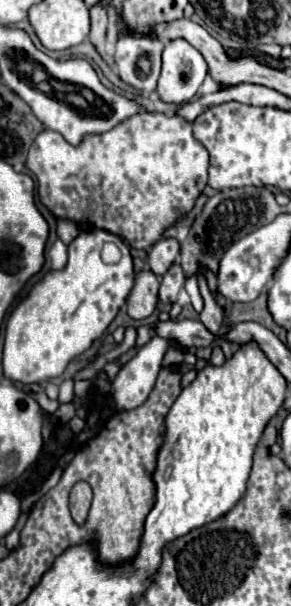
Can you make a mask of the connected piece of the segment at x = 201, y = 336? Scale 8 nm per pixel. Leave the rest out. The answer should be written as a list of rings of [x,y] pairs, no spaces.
[[[184,319],[184,321],[166,321],[154,323],[156,327],[156,335],[164,337],[164,339],[176,339],[186,347],[210,347],[216,339],[214,333],[210,333],[202,321],[192,321],[192,319]]]

